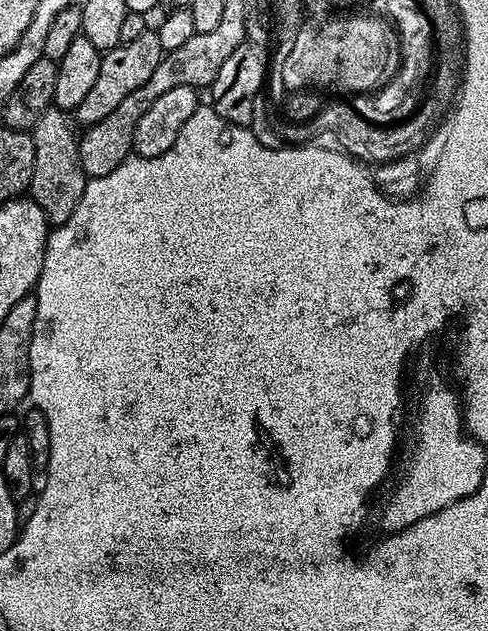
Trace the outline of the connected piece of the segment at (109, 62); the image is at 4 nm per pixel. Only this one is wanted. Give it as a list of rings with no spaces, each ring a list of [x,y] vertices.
[[[141,30],[138,38],[125,40],[107,49],[100,57],[100,69],[94,86],[87,91],[80,105],[74,110],[75,123],[87,126],[94,122],[102,122],[102,118],[106,118],[106,114],[110,114],[110,110],[114,110],[114,106],[118,106],[118,102],[126,98],[126,94],[138,90],[138,86],[146,82],[146,78],[150,78],[150,74],[158,67],[164,55],[165,50],[160,44],[159,35],[155,31],[147,30]]]

